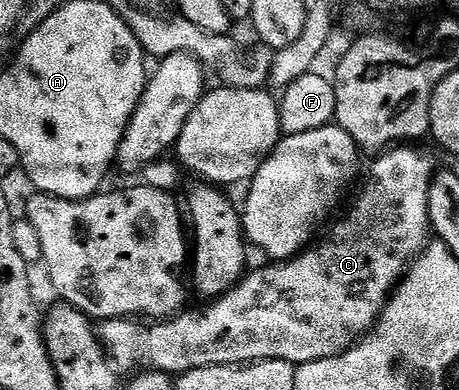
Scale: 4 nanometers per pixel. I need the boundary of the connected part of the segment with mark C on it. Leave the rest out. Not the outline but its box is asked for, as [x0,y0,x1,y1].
[98,146,434,374]

